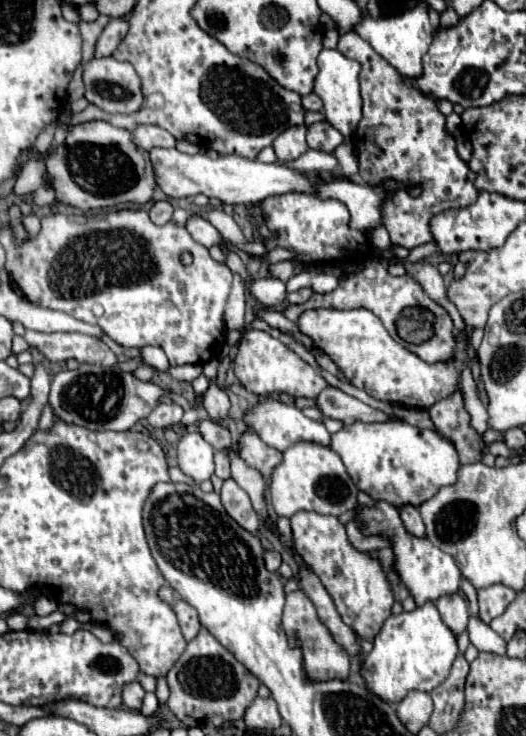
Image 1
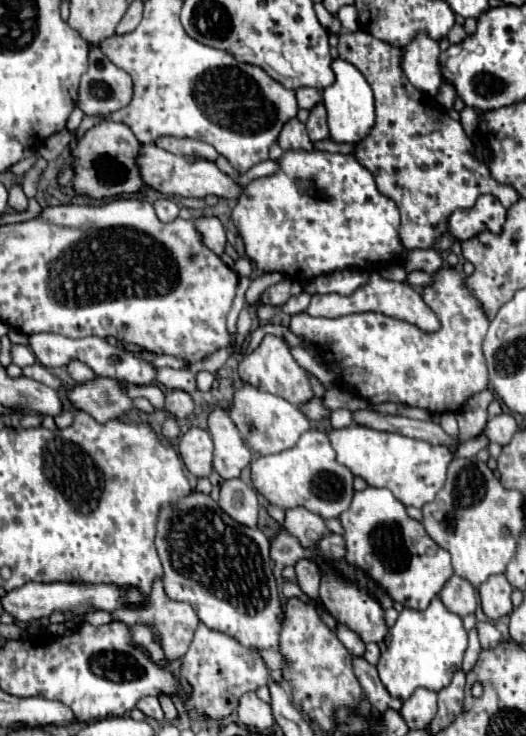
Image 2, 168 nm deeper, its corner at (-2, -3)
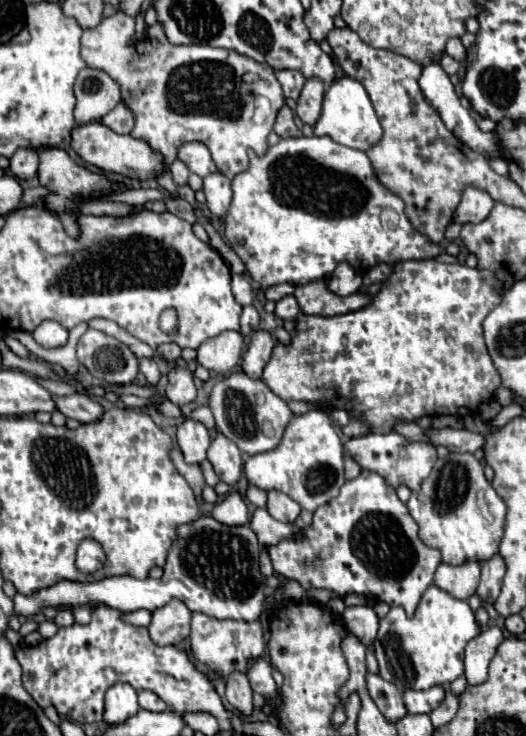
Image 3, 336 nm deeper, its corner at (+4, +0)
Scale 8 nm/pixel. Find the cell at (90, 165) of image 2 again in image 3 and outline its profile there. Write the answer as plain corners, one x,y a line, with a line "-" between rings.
119,102
109,114
101,118
101,122
111,130
115,130
117,134
129,134
135,126
135,116
123,102

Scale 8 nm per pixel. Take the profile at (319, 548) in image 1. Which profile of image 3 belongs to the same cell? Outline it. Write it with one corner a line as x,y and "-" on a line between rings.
269,490
267,492
267,512
279,522
293,522
299,516
301,506
295,500
291,500
287,494
279,490

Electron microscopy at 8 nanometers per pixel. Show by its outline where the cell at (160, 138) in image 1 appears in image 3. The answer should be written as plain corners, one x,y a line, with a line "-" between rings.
197,142
183,144
179,148
179,160
183,160
187,164
187,168
201,178
217,172
217,166
211,158
211,152
209,152
209,148
205,148
205,144
197,144

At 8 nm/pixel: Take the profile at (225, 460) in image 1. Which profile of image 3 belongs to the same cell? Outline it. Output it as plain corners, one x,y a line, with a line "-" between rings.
217,434
213,438
207,452
207,460
213,464
217,476
229,486
237,484
237,480
241,478
241,470
243,470
241,450
231,440
225,440
225,436

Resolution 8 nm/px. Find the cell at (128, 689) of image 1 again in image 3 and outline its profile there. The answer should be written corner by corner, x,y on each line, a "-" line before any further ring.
149,690
139,692
139,706
145,710
151,710
151,712
165,712
167,710
167,704
155,692
149,692

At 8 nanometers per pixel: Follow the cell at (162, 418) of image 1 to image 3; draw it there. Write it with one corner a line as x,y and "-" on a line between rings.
175,366
169,374
169,384
167,384
167,392
165,396
177,404
177,406
183,406
183,404
189,404
195,400
195,384
193,384
193,372
189,368
179,368

